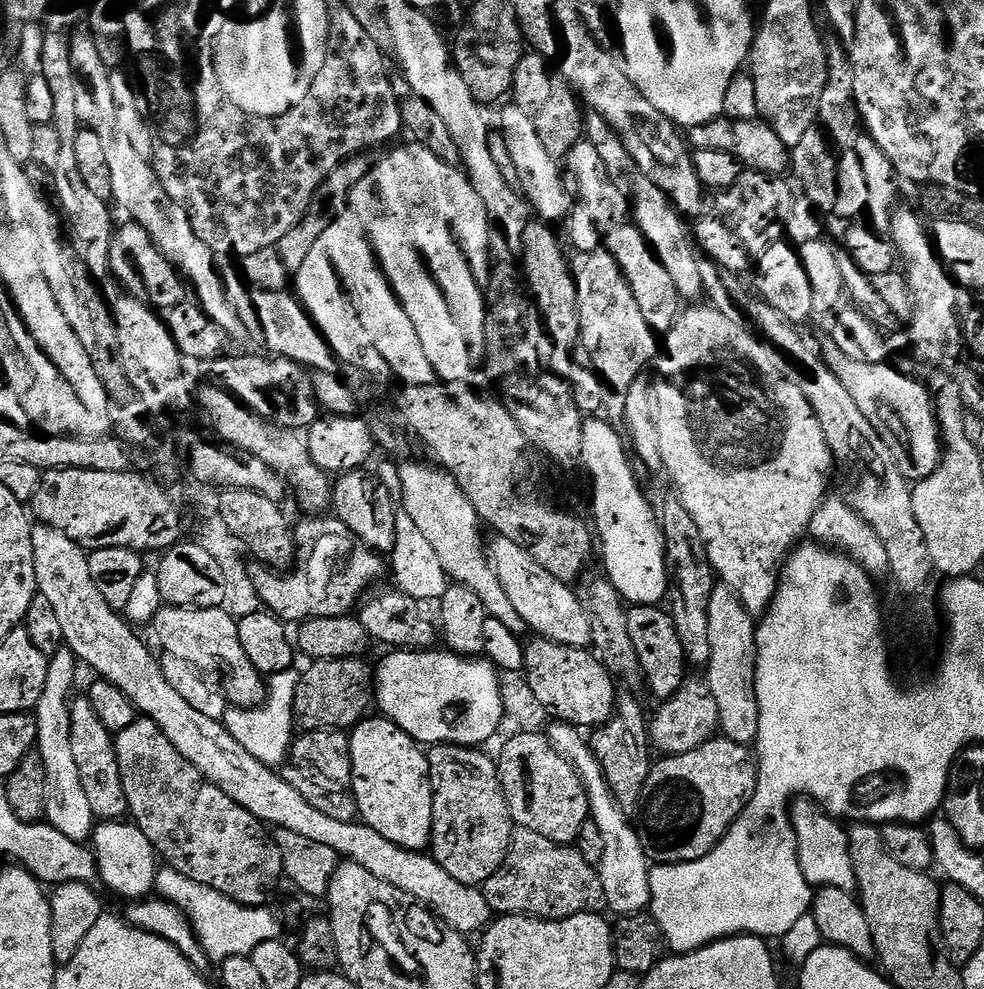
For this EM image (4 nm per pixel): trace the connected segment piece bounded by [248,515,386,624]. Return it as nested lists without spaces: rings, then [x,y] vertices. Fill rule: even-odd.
[[[323,515],[304,518],[304,521],[294,528],[296,542],[296,559],[294,570],[273,570],[266,564],[253,563],[248,576],[252,579],[252,588],[256,591],[255,599],[267,611],[279,617],[286,624],[301,624],[306,620],[316,618],[334,618],[335,616],[347,616],[361,603],[364,591],[379,578],[385,575],[386,560],[381,553],[371,550],[362,541],[358,540],[342,521],[337,518],[325,518]]]

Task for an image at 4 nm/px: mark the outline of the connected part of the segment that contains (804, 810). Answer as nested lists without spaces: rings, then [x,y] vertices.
[[[808,798],[797,799],[791,805],[792,829],[796,832],[798,862],[802,866],[802,874],[813,889],[837,888],[855,893],[856,875],[854,862],[850,858],[847,831],[843,827],[840,829],[839,822],[831,820],[827,814],[829,815],[819,803]]]

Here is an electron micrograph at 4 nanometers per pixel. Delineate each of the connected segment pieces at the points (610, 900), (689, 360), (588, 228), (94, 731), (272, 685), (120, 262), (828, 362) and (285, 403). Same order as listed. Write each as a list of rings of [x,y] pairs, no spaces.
[[[563,722],[549,723],[549,728],[546,728],[548,742],[551,744],[555,752],[559,754],[566,763],[572,765],[572,769],[578,773],[581,782],[584,783],[584,789],[588,795],[588,811],[590,813],[591,823],[598,826],[598,830],[602,830],[602,843],[605,849],[602,850],[602,862],[598,866],[600,881],[602,882],[602,890],[604,891],[604,902],[607,911],[616,912],[617,917],[621,916],[638,916],[641,915],[651,905],[650,898],[650,862],[644,853],[644,847],[640,841],[640,833],[634,827],[628,825],[625,809],[620,807],[620,804],[614,798],[614,794],[610,790],[610,786],[606,782],[606,778],[602,774],[602,766],[597,762],[595,754],[592,752],[591,743],[582,737],[581,729],[574,724],[565,724]]]
[[[700,306],[689,307],[692,308],[689,312],[687,309],[681,311],[677,316],[676,323],[663,337],[663,355],[654,364],[654,368],[660,371],[660,376],[664,379],[658,381],[657,384],[653,383],[650,388],[652,416],[658,432],[659,449],[664,463],[663,471],[672,479],[672,484],[676,487],[677,494],[680,495],[680,504],[688,511],[685,512],[687,519],[692,520],[698,526],[698,534],[704,540],[705,554],[708,556],[708,561],[719,583],[725,584],[740,599],[749,615],[753,618],[760,618],[767,612],[769,604],[776,596],[778,573],[783,568],[784,561],[788,559],[792,549],[805,539],[815,511],[829,495],[828,475],[832,472],[834,457],[826,446],[826,434],[822,434],[822,426],[818,423],[816,411],[810,406],[810,402],[806,402],[806,394],[798,390],[795,379],[787,375],[784,377],[780,373],[779,366],[772,361],[773,353],[755,335],[752,337],[743,323],[730,322],[729,318],[714,307],[696,307]]]
[[[581,138],[581,140],[578,141],[577,144],[571,148],[571,150],[568,152],[567,156],[564,157],[562,161],[562,175],[564,177],[564,189],[568,191],[569,196],[572,197],[572,211],[566,221],[566,227],[568,227],[568,236],[567,239],[570,241],[572,239],[572,244],[574,247],[577,248],[578,251],[581,252],[581,254],[587,254],[590,252],[593,252],[594,250],[598,250],[598,246],[601,242],[603,242],[604,237],[607,236],[609,230],[612,228],[615,228],[618,224],[623,224],[625,221],[629,219],[630,216],[630,205],[628,202],[628,199],[625,198],[625,196],[622,194],[622,190],[618,190],[618,186],[614,186],[614,182],[610,182],[610,178],[606,174],[606,165],[602,163],[602,158],[598,154],[598,150],[594,150],[594,146],[590,146],[590,142],[588,140],[585,140]]]
[[[76,698],[70,710],[70,746],[74,753],[74,763],[78,765],[78,775],[82,778],[82,787],[86,790],[86,798],[90,801],[90,810],[97,821],[123,821],[129,815],[126,802],[126,790],[122,790],[122,770],[118,770],[118,754],[113,733],[102,726],[102,718],[94,714],[94,706],[87,698]]]
[[[295,669],[279,672],[269,677],[264,702],[256,708],[233,708],[224,714],[224,727],[230,730],[231,737],[245,747],[248,754],[253,754],[268,767],[283,765],[291,751],[291,743],[296,730],[293,718],[294,694],[297,693],[299,673]]]
[[[124,222],[121,228],[119,225],[115,229],[110,250],[110,266],[114,280],[124,287],[121,289],[129,296],[143,300],[157,309],[161,308],[160,310],[167,310],[185,303],[185,281],[176,267],[162,254],[162,250],[154,246],[150,234],[146,234],[146,230],[142,230],[140,224]]]
[[[830,338],[825,339],[818,352],[826,367],[838,377],[838,382],[846,386],[846,391],[854,398],[854,403],[858,410],[862,410],[870,426],[878,430],[882,442],[890,446],[890,454],[894,454],[894,462],[904,477],[909,482],[930,478],[930,474],[934,474],[940,465],[942,455],[940,423],[936,420],[933,393],[928,393],[906,373],[891,368],[891,363],[875,364],[858,362],[858,358],[846,358],[846,354],[842,354]]]
[[[225,354],[218,359],[199,361],[198,368],[207,383],[231,393],[264,420],[286,429],[307,431],[320,418],[320,407],[312,390],[311,373],[292,359],[259,355]]]

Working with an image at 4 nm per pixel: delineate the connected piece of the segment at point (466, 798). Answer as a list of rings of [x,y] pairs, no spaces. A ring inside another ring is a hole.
[[[434,744],[426,752],[428,758],[428,776],[432,780],[432,843],[430,845],[430,855],[432,859],[438,862],[438,866],[442,866],[442,870],[446,870],[446,874],[450,874],[450,878],[458,878],[458,882],[473,886],[482,886],[500,869],[502,862],[508,856],[508,848],[512,845],[512,834],[514,831],[512,815],[506,802],[506,794],[502,790],[497,761],[493,757],[491,760],[490,757],[483,756],[480,752],[483,751],[476,748],[462,748],[459,744]]]

